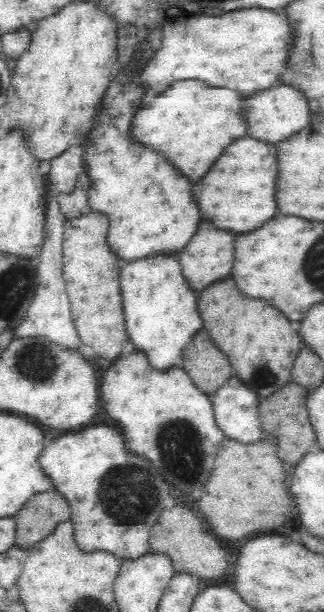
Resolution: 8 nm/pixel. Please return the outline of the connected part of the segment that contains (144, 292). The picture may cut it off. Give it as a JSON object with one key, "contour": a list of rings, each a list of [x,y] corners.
{"contour":[[[156,257],[122,264],[119,292],[125,332],[136,353],[146,358],[145,363],[154,372],[167,373],[179,368],[185,347],[203,325],[197,312],[198,297],[185,285],[177,258]]]}

